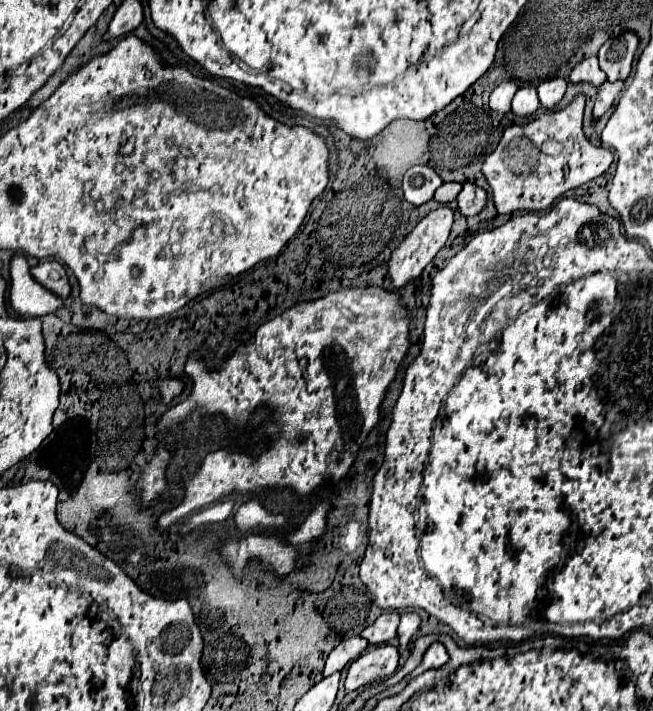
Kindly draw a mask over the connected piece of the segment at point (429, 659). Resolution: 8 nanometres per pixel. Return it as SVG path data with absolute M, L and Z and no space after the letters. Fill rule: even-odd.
M435 642L435 644L431 644L431 646L427 648L427 652L423 654L423 660L421 660L421 664L415 668L415 672L417 672L417 676L419 676L419 674L425 672L425 670L441 668L447 660L449 660L449 654L447 654L445 646L443 646L441 642Z

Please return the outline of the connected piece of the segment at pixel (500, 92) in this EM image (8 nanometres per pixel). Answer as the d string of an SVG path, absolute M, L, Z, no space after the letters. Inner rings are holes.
M505 80L505 82L501 82L499 86L495 86L495 90L491 92L491 98L489 98L491 110L501 112L501 114L509 112L509 110L511 110L511 100L513 100L517 88L519 88L519 86L517 86L515 82L511 82L511 80Z

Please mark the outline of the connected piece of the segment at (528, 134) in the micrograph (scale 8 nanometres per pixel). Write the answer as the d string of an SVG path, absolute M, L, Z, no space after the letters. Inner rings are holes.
M577 94L565 108L547 110L525 124L505 128L497 148L485 158L481 168L499 214L545 210L563 192L579 188L609 170L613 162L611 150L593 146L583 134L583 108L585 96ZM547 144L555 144L557 154L549 154Z

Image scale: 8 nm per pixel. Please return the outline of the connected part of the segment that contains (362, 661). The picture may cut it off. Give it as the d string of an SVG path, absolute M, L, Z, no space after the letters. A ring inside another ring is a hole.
M377 646L371 652L361 654L349 666L345 678L345 690L353 692L361 686L369 686L379 678L391 676L397 670L397 662L399 662L399 652L393 646Z

